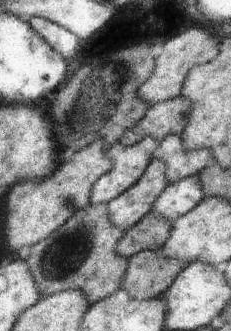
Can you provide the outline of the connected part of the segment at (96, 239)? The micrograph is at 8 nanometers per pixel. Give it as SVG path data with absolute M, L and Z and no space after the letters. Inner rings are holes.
M104 202L78 210L56 231L33 245L25 262L32 272L41 299L62 290L81 289L91 306L122 289L129 258L121 256L117 249L125 230L109 218L107 205Z

